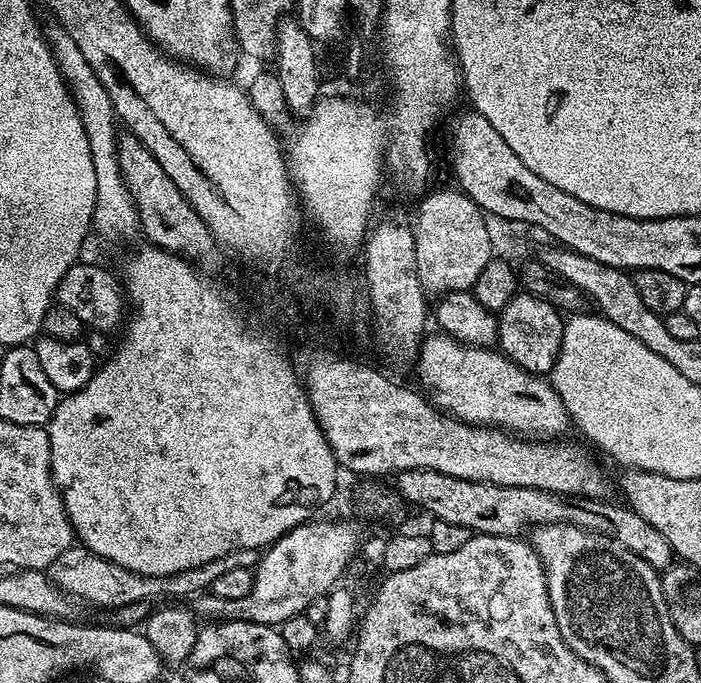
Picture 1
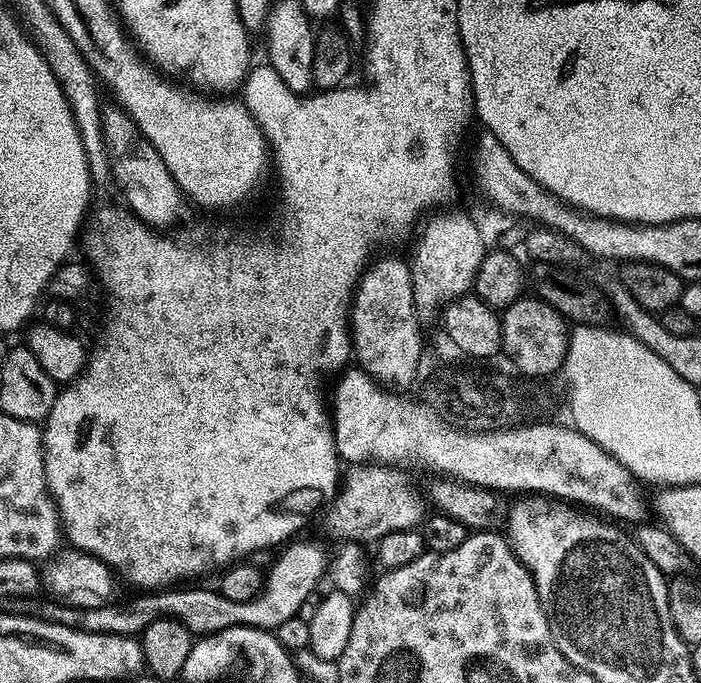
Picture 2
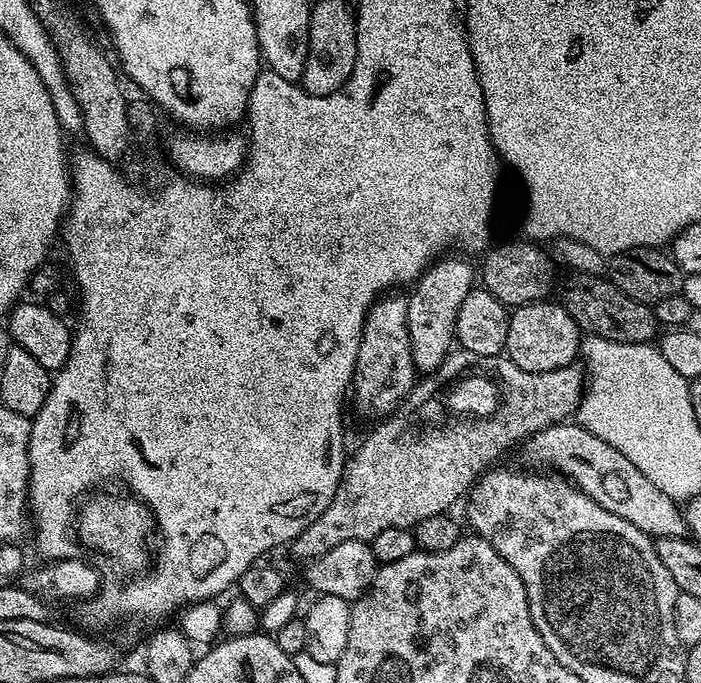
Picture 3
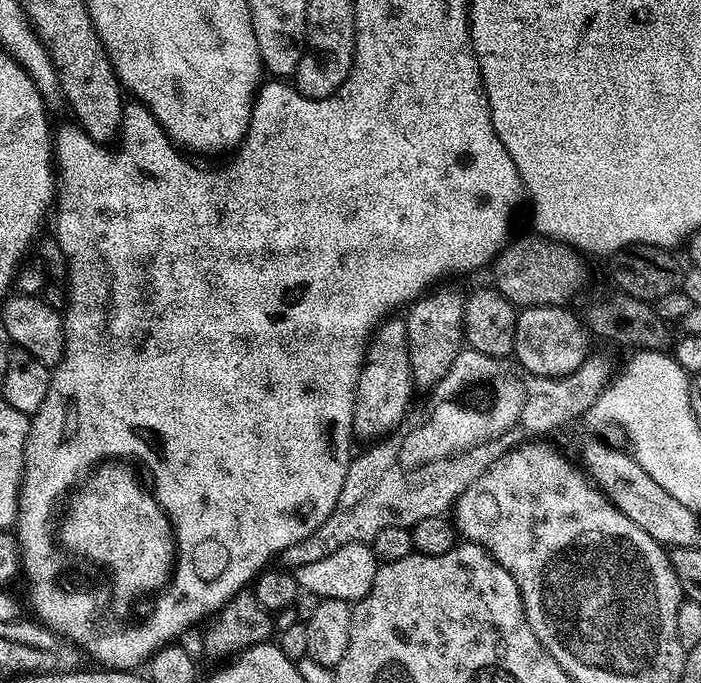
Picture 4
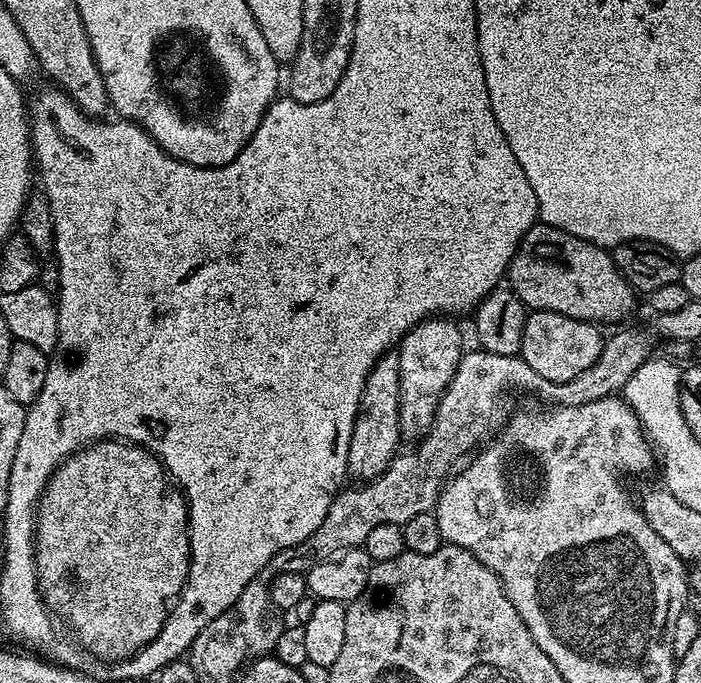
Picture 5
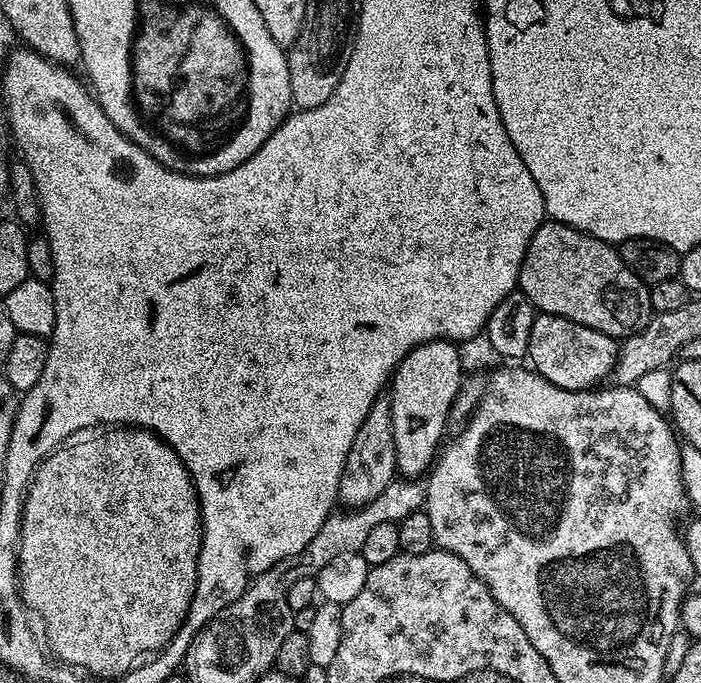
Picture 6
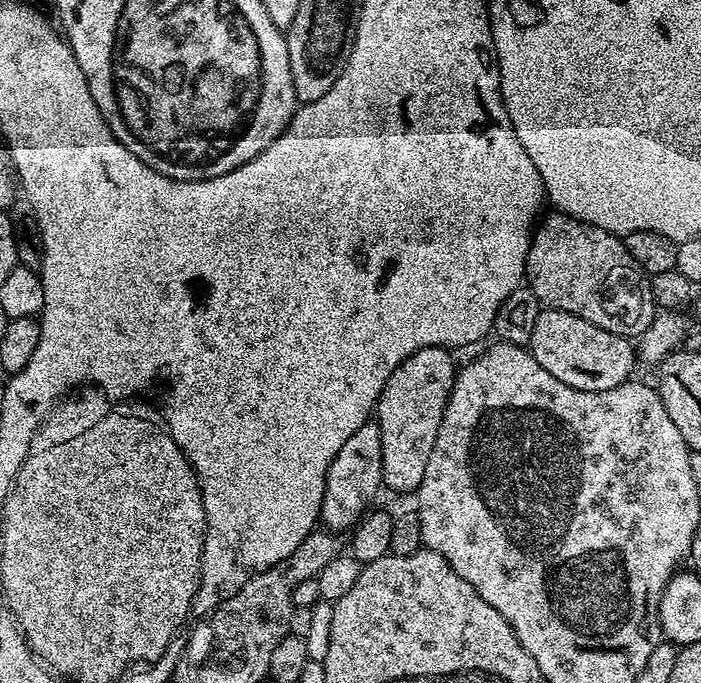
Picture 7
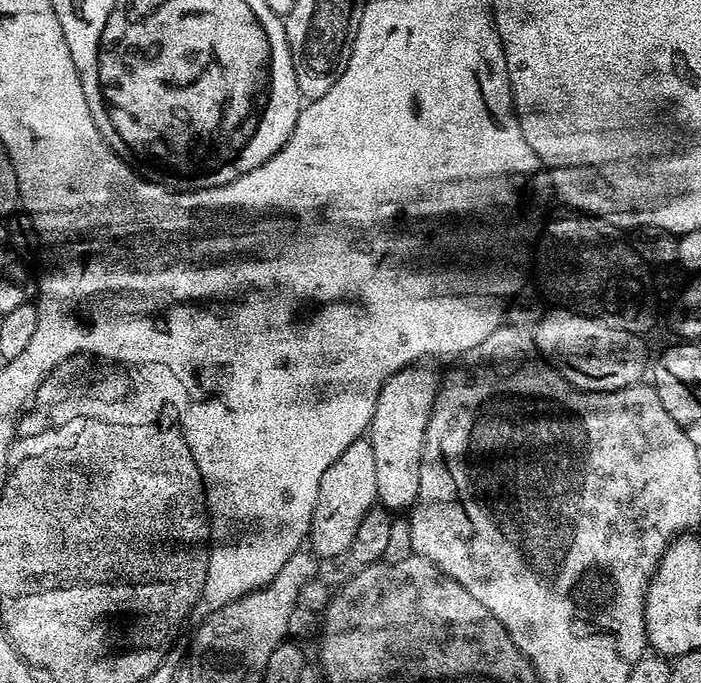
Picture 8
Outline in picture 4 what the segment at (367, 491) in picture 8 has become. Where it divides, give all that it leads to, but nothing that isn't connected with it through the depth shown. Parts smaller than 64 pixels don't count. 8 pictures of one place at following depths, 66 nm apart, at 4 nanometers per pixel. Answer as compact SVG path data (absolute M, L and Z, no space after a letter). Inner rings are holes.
M396 318L385 321L373 335L365 352L364 365L360 370L359 382L356 384L355 410L352 419L353 435L360 441L376 442L395 433L402 425L401 422L408 410L414 385L412 371L409 366L408 330L403 319Z

